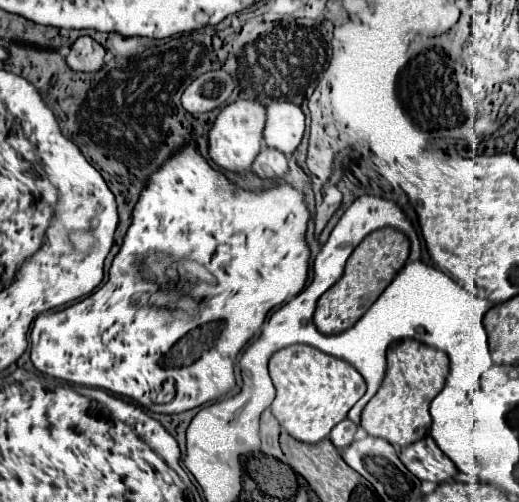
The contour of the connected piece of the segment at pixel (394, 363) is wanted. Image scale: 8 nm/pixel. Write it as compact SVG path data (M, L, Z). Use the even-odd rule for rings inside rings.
M401 340L387 350L387 374L377 394L361 414L361 428L371 436L381 436L393 446L409 446L425 438L431 430L429 404L445 386L449 358L445 352L417 340Z

